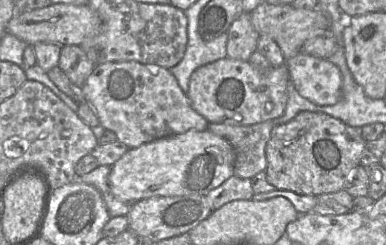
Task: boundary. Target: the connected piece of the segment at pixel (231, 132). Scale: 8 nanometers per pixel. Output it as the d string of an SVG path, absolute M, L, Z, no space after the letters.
M273 121L248 126L208 123L207 130L232 145L235 152L233 174L251 179L267 167L265 148L274 126Z

